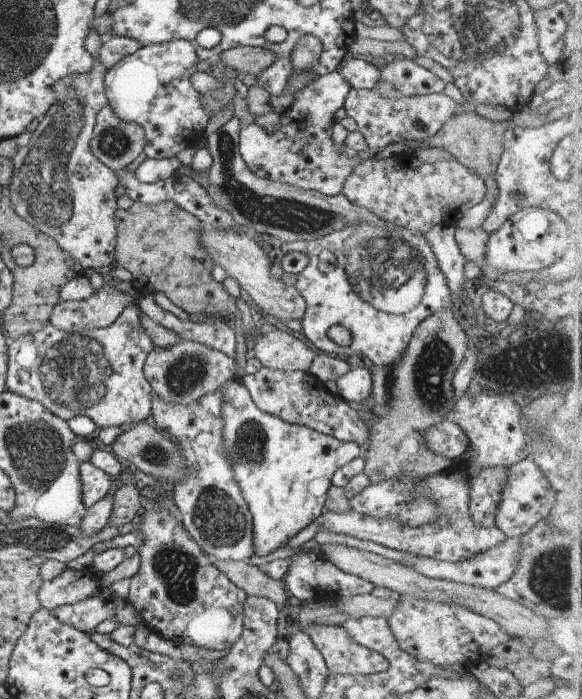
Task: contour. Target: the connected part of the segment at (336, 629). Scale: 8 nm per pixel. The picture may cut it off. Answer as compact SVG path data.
M314 624L304 631L335 675L373 675L389 668L389 662L376 651L358 644L342 626Z

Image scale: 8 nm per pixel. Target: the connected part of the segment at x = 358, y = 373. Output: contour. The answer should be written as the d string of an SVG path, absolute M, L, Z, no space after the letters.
M357 367L340 376L336 384L338 394L346 402L362 402L373 392L372 372Z

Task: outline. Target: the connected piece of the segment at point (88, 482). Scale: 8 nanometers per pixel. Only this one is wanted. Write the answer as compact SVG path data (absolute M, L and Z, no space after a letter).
M90 461L80 463L79 471L83 492L82 500L86 508L110 495L116 487L116 484L110 479L110 475L96 468Z

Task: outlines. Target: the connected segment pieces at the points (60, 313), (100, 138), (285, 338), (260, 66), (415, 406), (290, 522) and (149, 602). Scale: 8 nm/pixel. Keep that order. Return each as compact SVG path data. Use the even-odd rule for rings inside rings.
M109 281L86 300L60 300L51 312L49 323L64 332L103 329L110 326L130 304L136 306L138 318L142 319L145 314L138 301L118 290L114 282Z
M110 105L100 109L89 145L102 164L120 172L142 154L145 144L145 132L139 124L120 120Z
M281 328L260 334L252 349L264 367L281 371L308 373L317 357L312 348Z
M238 45L221 52L220 60L234 69L241 76L246 73L257 75L277 59L275 54L264 47L251 47L250 45Z
M450 308L435 312L413 330L400 362L394 366L390 414L376 418L368 431L363 472L368 475L370 483L378 484L384 479L401 481L402 478L412 478L416 482L418 477L448 471L456 463L428 450L423 434L446 419L455 405L452 378L470 348L468 336Z
M230 380L222 383L219 390L223 393L222 402L222 418L223 418L223 432L222 437L224 438L224 444L227 446L230 453L229 463L231 469L233 470L233 479L239 486L239 491L242 493L243 499L246 501L247 507L249 508L250 514L253 518L253 554L254 556L268 556L270 552L282 548L282 546L287 546L288 541L294 538L303 528L306 528L310 522L319 518L321 514L324 513L324 502L326 502L326 492L330 488L332 475L343 466L350 464L350 461L356 460L360 454L358 445L354 443L345 443L337 438L330 435L325 435L324 433L309 429L308 427L303 427L300 425L293 425L292 423L282 420L280 417L275 417L274 415L262 412L256 403L252 400L248 389L242 380Z
M164 493L153 502L145 502L141 518L139 530L143 534L143 542L136 548L140 564L139 569L130 577L128 597L128 602L139 614L141 622L152 632L175 643L186 643L208 650L230 648L245 631L243 618L247 594L222 574L194 542L182 524L172 496Z

